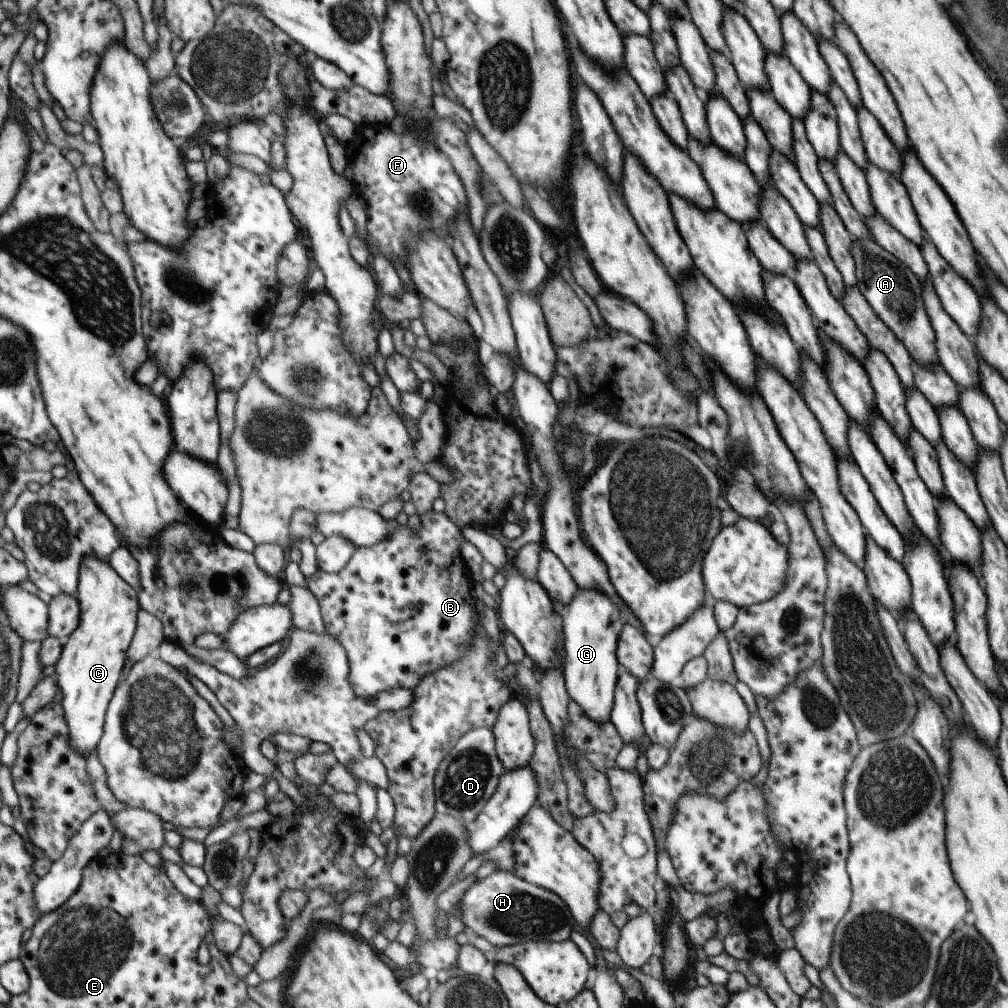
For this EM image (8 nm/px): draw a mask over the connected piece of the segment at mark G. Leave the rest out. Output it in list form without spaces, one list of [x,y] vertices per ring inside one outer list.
[[[577,589],[561,618],[564,634],[563,680],[568,697],[574,700],[596,725],[610,720],[615,678],[618,678],[615,644],[621,630],[618,608],[603,594]]]

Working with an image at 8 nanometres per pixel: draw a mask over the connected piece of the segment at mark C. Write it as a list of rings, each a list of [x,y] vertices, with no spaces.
[[[87,555],[80,571],[78,601],[82,608],[82,622],[65,644],[61,658],[55,665],[55,677],[62,691],[61,704],[66,710],[66,719],[70,724],[72,745],[77,747],[86,757],[91,750],[98,748],[99,741],[106,734],[106,714],[115,691],[121,683],[121,674],[125,670],[131,643],[138,632],[138,616],[142,610],[138,589],[129,584],[118,570],[109,562],[97,555]]]

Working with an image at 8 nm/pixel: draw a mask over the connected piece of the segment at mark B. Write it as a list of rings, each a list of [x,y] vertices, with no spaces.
[[[433,509],[420,513],[420,524],[417,530],[411,529],[408,525],[394,525],[389,535],[385,539],[380,540],[377,544],[359,547],[355,551],[354,558],[350,560],[341,572],[328,573],[327,571],[318,570],[308,580],[308,588],[320,600],[322,615],[326,630],[329,635],[334,636],[345,648],[350,661],[350,683],[354,688],[355,696],[370,701],[378,693],[383,691],[393,691],[395,689],[412,689],[423,680],[424,676],[429,675],[433,670],[439,671],[447,667],[457,659],[461,659],[470,648],[470,641],[474,638],[475,632],[475,608],[471,604],[471,594],[469,594],[469,586],[457,582],[457,574],[453,574],[455,566],[463,566],[461,558],[459,558],[459,544],[464,538],[460,533],[460,528],[448,517],[445,512],[437,512]]]

